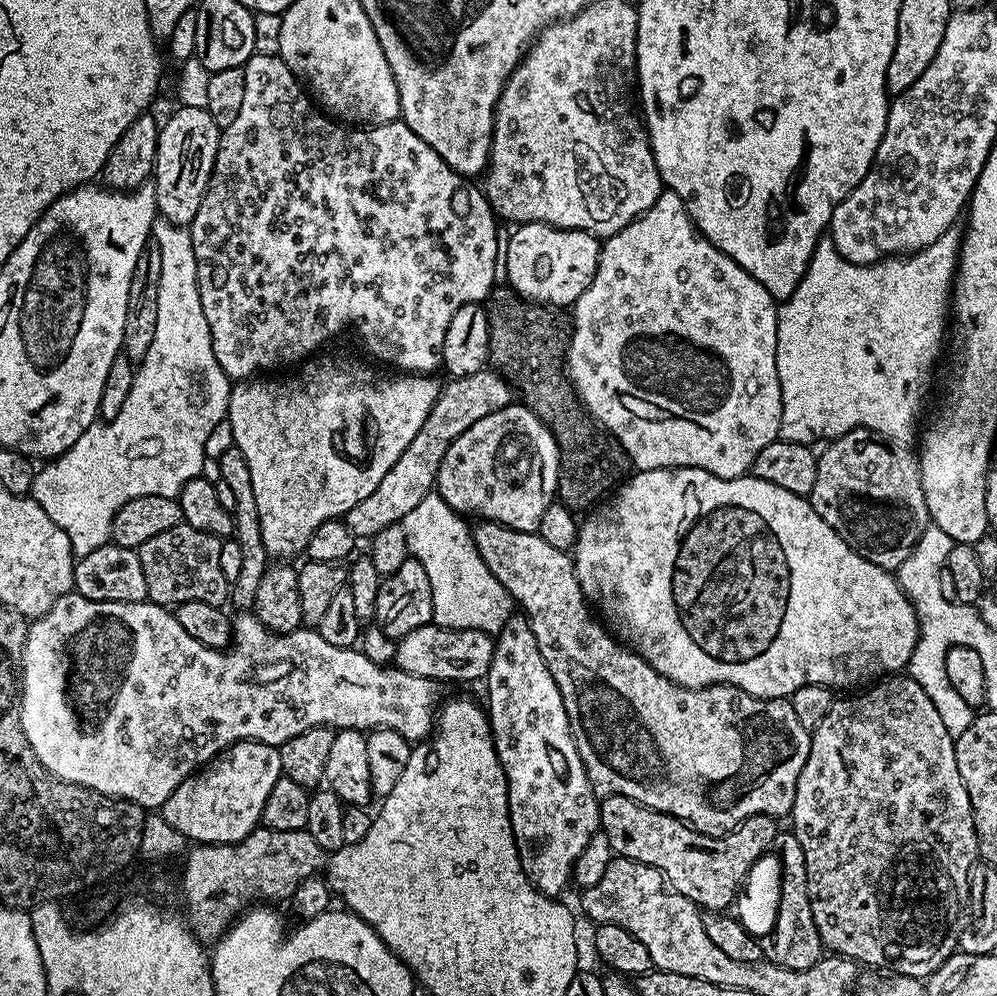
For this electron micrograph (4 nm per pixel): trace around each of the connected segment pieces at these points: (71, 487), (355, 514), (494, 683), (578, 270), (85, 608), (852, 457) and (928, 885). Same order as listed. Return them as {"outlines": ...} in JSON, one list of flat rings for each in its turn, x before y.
{"outlines":[[[158,218,152,223,151,239,162,250,162,278,158,282,158,326,154,330,154,342,150,342,150,350,146,350,143,360,139,361,136,368,136,377,134,378,134,386,130,386,130,395,126,397,122,410,118,410,115,418,107,422,92,424,84,431,82,438,78,438,78,442,74,442,74,446,70,446,70,450,66,450,62,455,47,461,37,471,30,493,31,499,36,500,38,506,42,506,42,510,46,510,46,514,50,514,51,520,58,522,58,526,62,526,62,530,66,530,66,538,70,538,72,543,72,554,77,558,91,554,93,550,98,550,103,544,111,541,114,514,118,514,118,510,122,510,122,506,126,506,126,502,150,494,158,494,162,498,179,497,182,486,186,486,186,482,190,482,205,471,204,447,206,446,206,438,209,437,210,430,213,430,214,426,222,422,228,414,228,399,232,393,232,384,222,370,222,366,218,366,218,358,214,358,210,326,206,326,206,314,202,314,202,298,198,294,192,233,183,224,175,224,169,220]],[[485,370,469,376,458,376,447,381,440,390,440,396,434,402,430,414,426,414,426,422,422,422,422,430,414,434,414,442,406,446,402,458,394,462,394,466,374,486,374,494,370,498,362,498,358,506,354,506,342,517,344,525,358,538,371,538,383,530,385,526,401,523,435,489,436,475,439,467,450,449,451,443,463,431,469,430,474,422,486,418,488,414,502,410,507,404,513,403,514,389,499,372]],[[513,614,494,636,494,658,486,677,488,704,486,711,492,727,492,741,500,759,508,783,508,813,518,858,526,878,539,892,556,898,573,879,576,859,586,850,590,838,600,831,600,800,593,792,582,766,582,758,570,730,570,718,566,718,566,706,562,694,558,694,558,682,538,650,538,638,530,630,528,617]],[[522,224,511,229,512,237,506,240,502,252,502,268,508,271,507,287,512,288,523,298,533,304,543,304,557,310,567,309,576,303,579,296,590,286,598,270,601,241,589,232,573,228,555,228,549,224]],[[75,590,58,598,46,614,35,617,28,625,28,637,24,643,22,657,22,683,18,688,18,707,22,730,34,750,34,754,48,771,58,778,81,784,90,790,98,790,107,796,117,796,119,800,129,800,140,804,145,810,159,809,178,790,178,786,193,772,211,765,220,753,240,740,253,740,277,746,290,742,294,734,302,734,311,728,329,727,337,730,353,728,362,733,385,728,402,734,409,742,424,742,433,735,434,721,441,703,441,681,406,674,401,668,370,662,359,647,343,648,330,646,319,631,308,626,295,628,292,632,272,632,262,626,254,614,240,614,234,620,234,639,227,650,202,646,198,638,190,638,182,626,178,626,175,615,167,607,151,602,127,604,126,602,98,602,80,596]],[[856,428,844,436,837,436,818,456,818,478,814,481,811,502,814,510,831,528,836,529,862,558,874,566,895,570,910,558,910,550,922,538,922,530,929,524,926,494,922,488,920,462,907,443,879,436,868,428]],[[889,674,875,681,871,686,857,691,855,694,844,694,841,696,844,696,841,700,840,697,833,699,830,710,826,710,826,718,822,718,822,722,818,722,818,726,811,729,810,735,812,741,810,742,810,754,806,758,806,766,802,766,802,774,798,774,798,790,794,790,794,806,790,813,790,821,792,820,790,831,798,838,798,842,802,842,802,854,806,854,806,882,803,887,810,894,809,906,814,914,814,926,818,926,820,940,824,943,825,949,829,953,848,956,851,960,857,961,864,966,867,966,867,964,889,964,892,967,889,969,893,973,902,976,927,978,931,976,934,970,938,970,938,966,942,966,942,962,950,959,953,952,957,951,962,927,962,917,966,912,968,876,972,872,972,867,978,862,978,838,974,830,974,814,970,806,970,794,966,794,966,786,962,782,962,774,958,774,956,741,950,734,950,730,946,730,946,725,942,722,941,716,938,715,938,709,934,707,934,702,930,702,930,694,926,694,926,690,922,690,922,686,918,686,918,682,913,676,907,674]]]}

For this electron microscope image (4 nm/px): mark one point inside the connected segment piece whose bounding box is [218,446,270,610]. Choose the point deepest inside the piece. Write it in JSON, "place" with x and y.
{"place":[233,471]}

